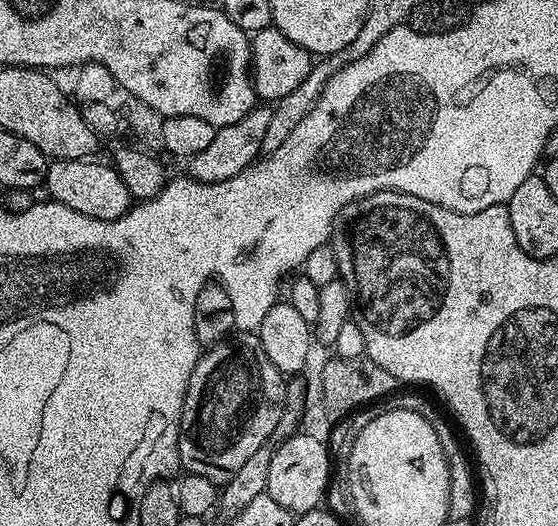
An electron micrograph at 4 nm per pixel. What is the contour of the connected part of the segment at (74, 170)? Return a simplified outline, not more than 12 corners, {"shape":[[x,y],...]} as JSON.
{"shape":[[87,159],[48,164],[47,198],[114,221],[134,200],[115,166]]}

